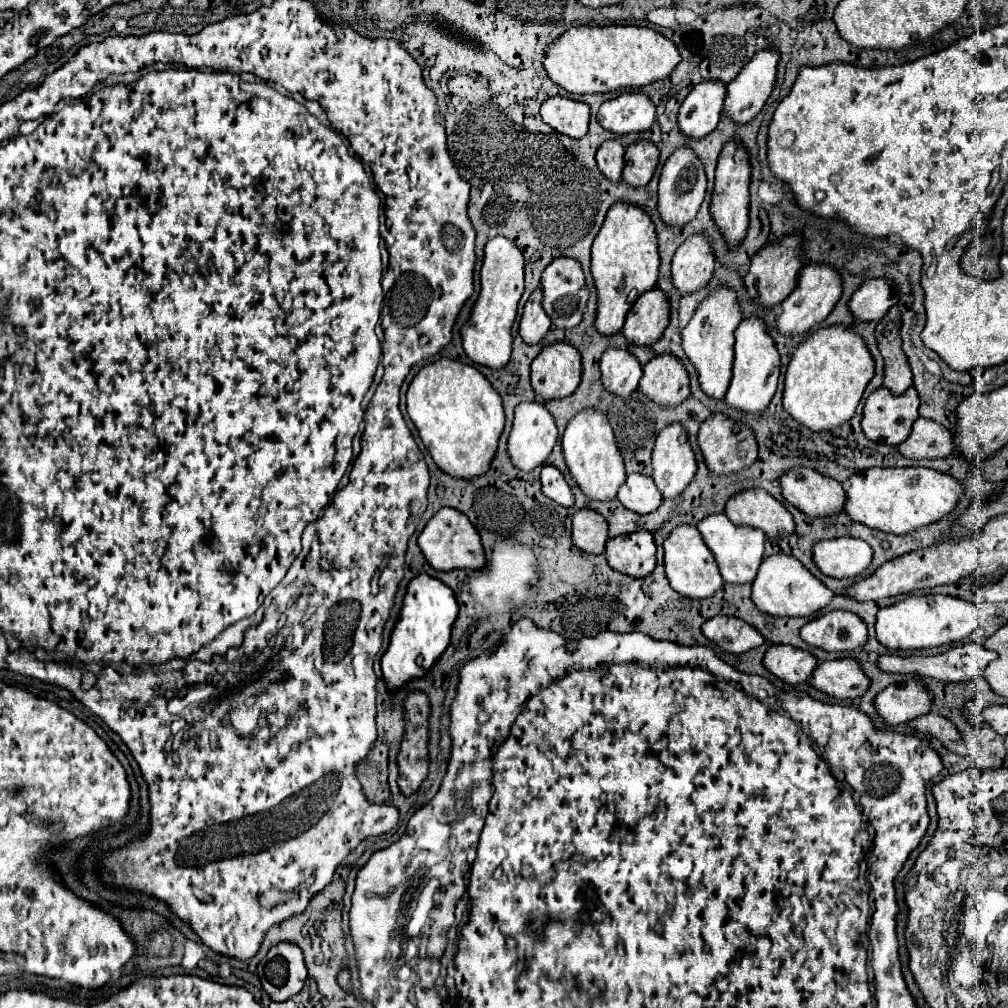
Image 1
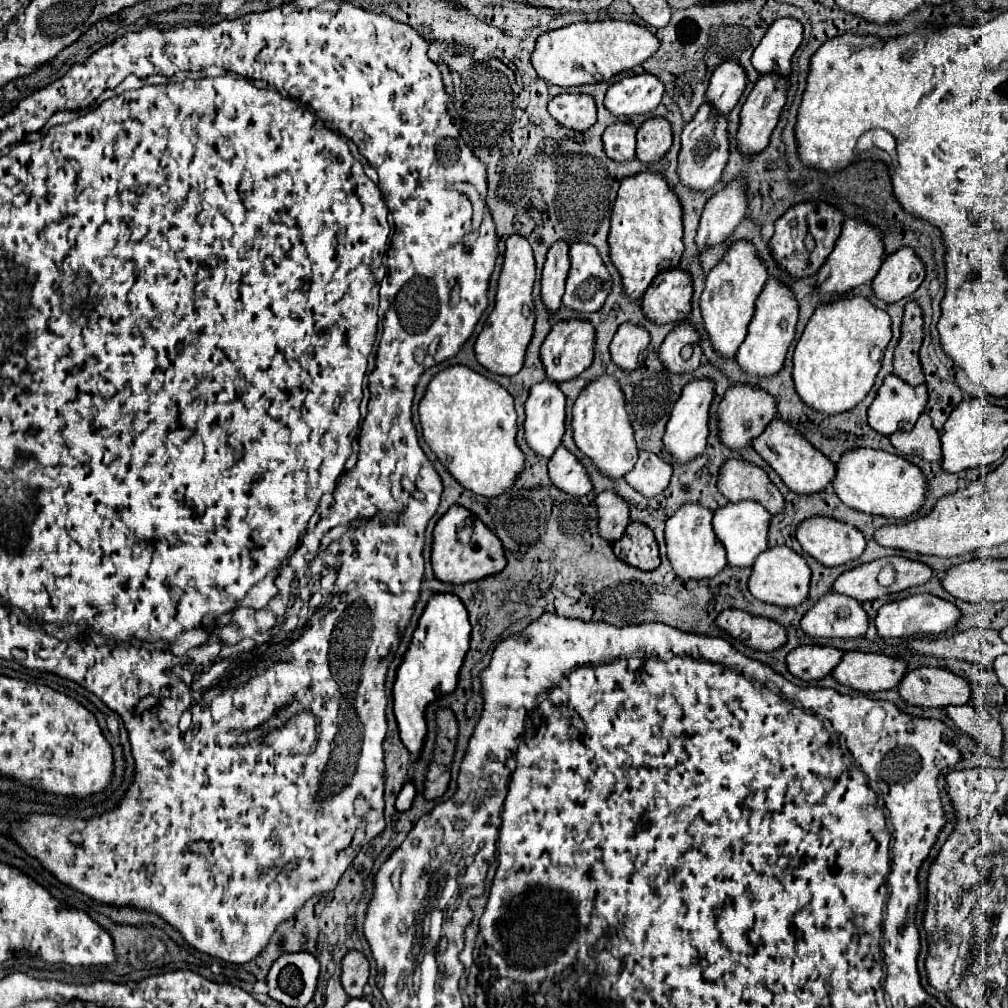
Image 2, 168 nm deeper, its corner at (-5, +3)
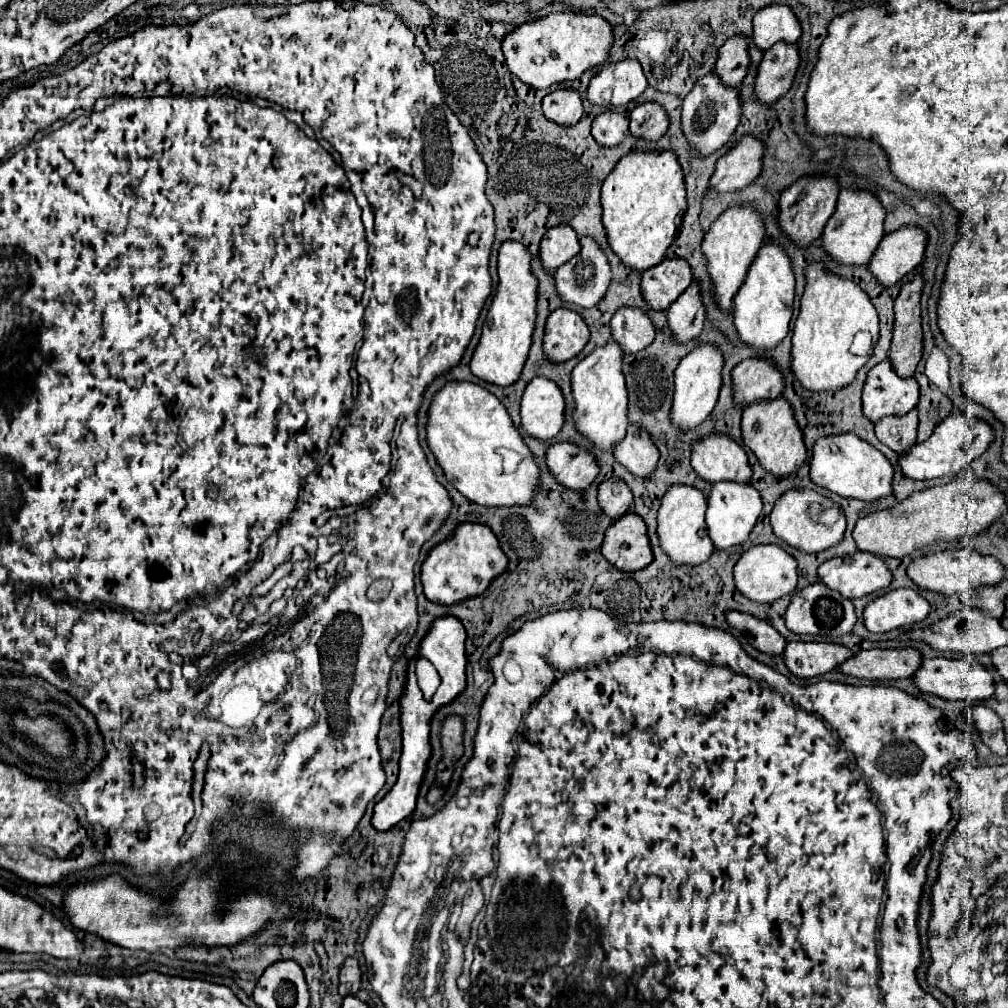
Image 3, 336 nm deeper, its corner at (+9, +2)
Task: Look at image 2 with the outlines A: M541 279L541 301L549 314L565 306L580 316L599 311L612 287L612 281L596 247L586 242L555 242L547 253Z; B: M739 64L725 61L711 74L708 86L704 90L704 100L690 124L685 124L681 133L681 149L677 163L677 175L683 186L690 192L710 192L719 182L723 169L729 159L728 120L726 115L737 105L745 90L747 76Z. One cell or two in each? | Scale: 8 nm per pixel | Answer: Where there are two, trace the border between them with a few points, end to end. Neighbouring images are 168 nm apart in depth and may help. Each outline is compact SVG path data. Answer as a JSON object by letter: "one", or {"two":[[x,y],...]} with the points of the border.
{"A":{"two":[[570,243],[567,250],[569,266],[561,296],[562,303]]},"B":{"two":[[703,101],[719,115],[725,116]]}}

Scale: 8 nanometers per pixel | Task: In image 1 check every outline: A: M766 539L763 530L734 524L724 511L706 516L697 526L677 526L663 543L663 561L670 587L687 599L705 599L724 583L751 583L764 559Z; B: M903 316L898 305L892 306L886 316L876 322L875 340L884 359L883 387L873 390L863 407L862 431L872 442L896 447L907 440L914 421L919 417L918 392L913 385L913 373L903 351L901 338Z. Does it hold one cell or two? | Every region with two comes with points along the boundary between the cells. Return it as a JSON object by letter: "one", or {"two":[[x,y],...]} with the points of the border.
{"A":{"two":[[697,526],[697,530],[713,556],[724,582]]},"B":{"two":[[913,385],[910,385],[898,395],[891,393],[883,387]]}}

